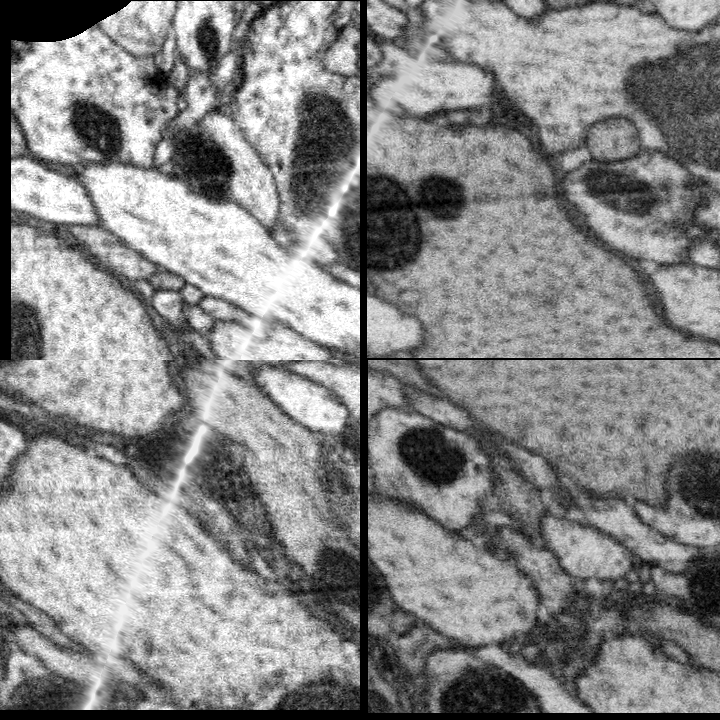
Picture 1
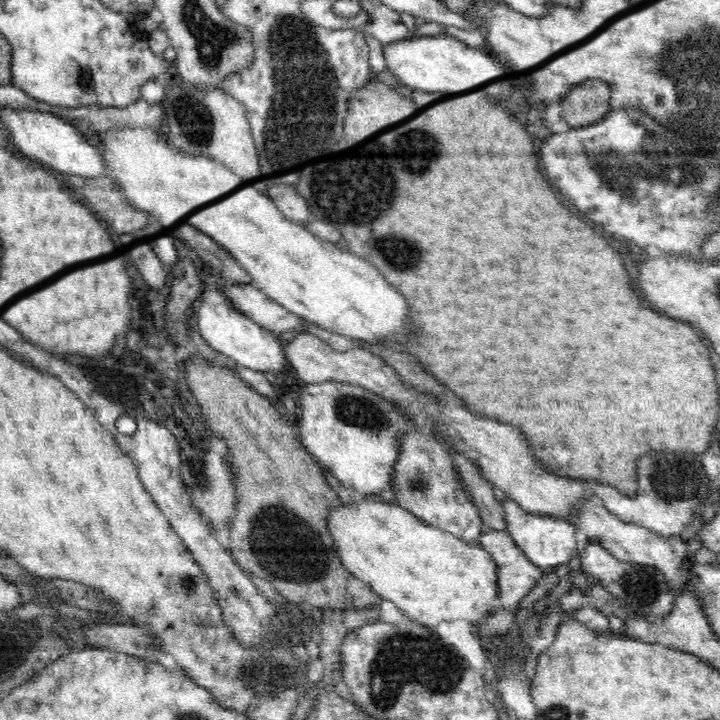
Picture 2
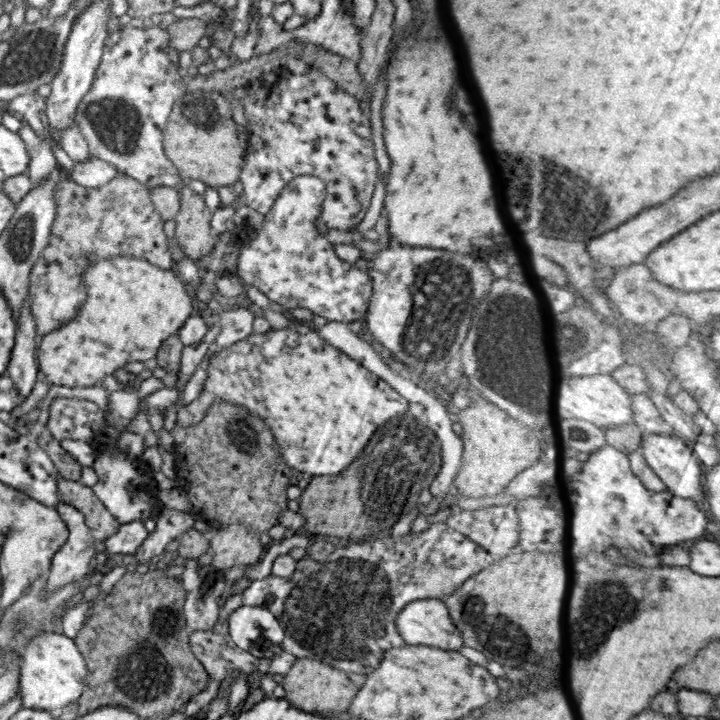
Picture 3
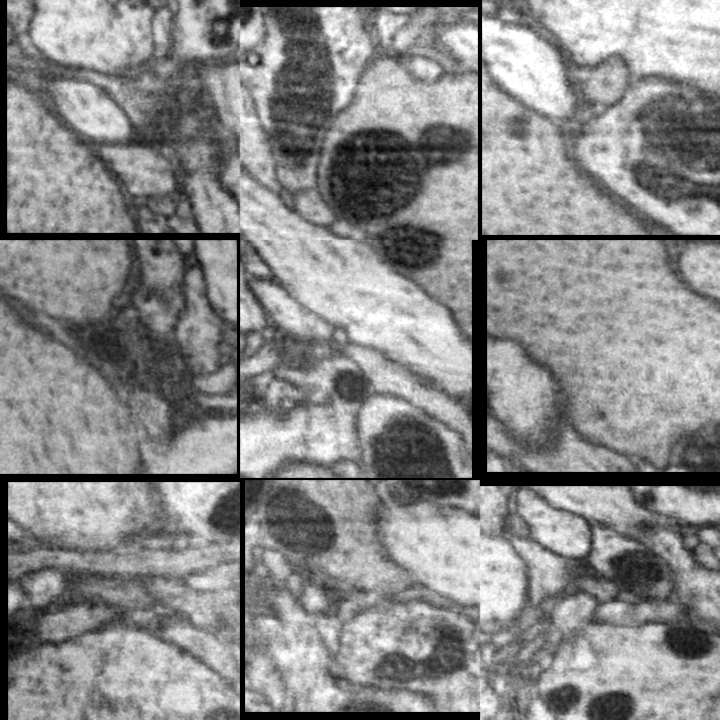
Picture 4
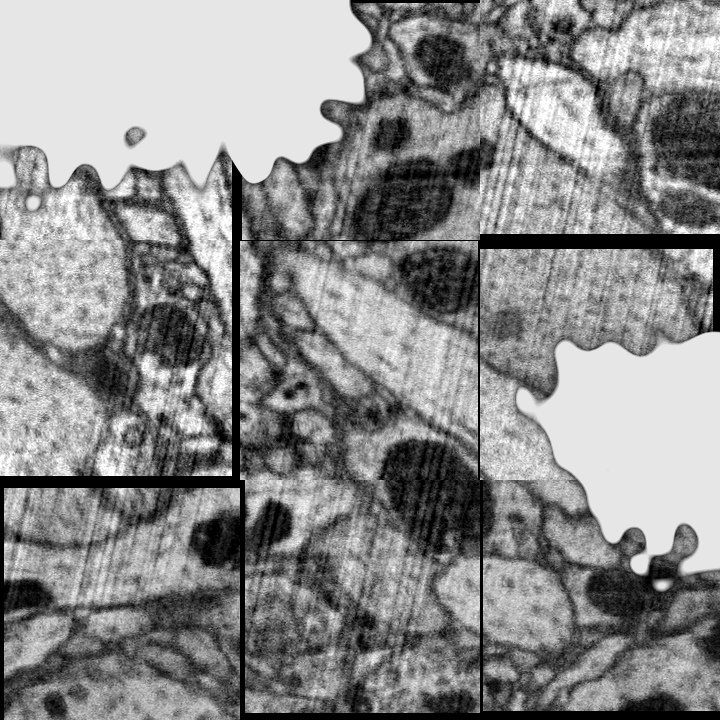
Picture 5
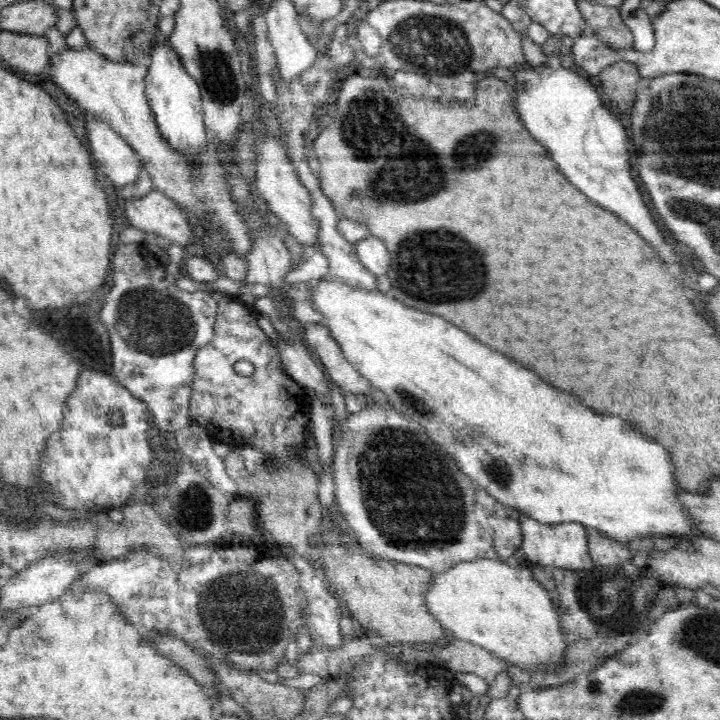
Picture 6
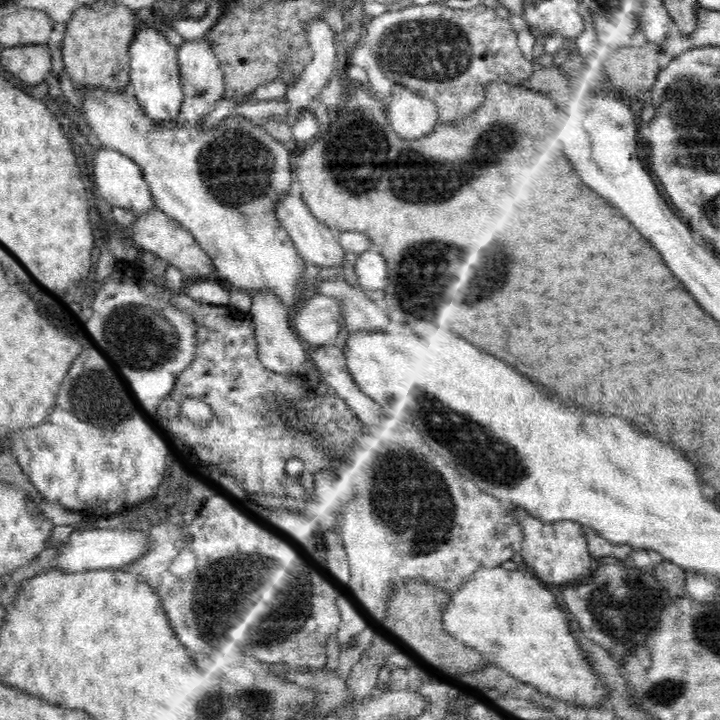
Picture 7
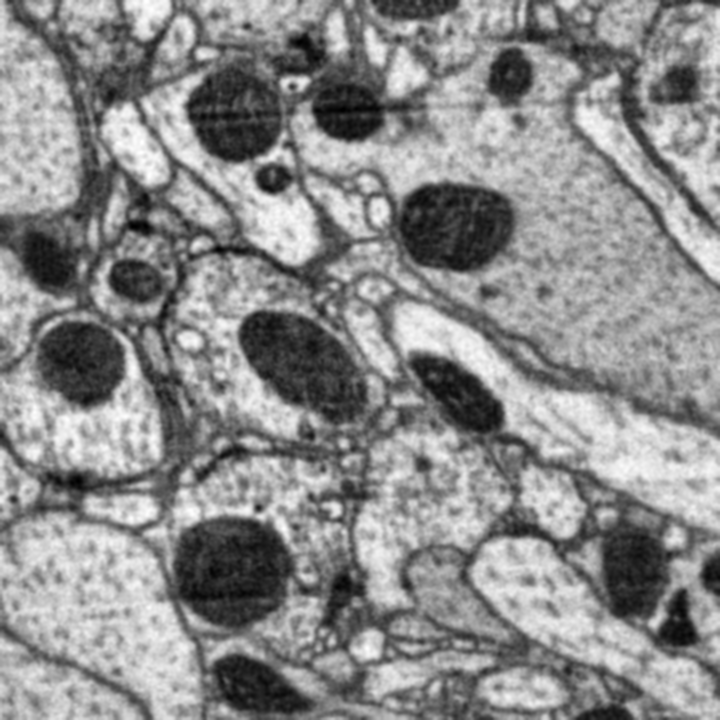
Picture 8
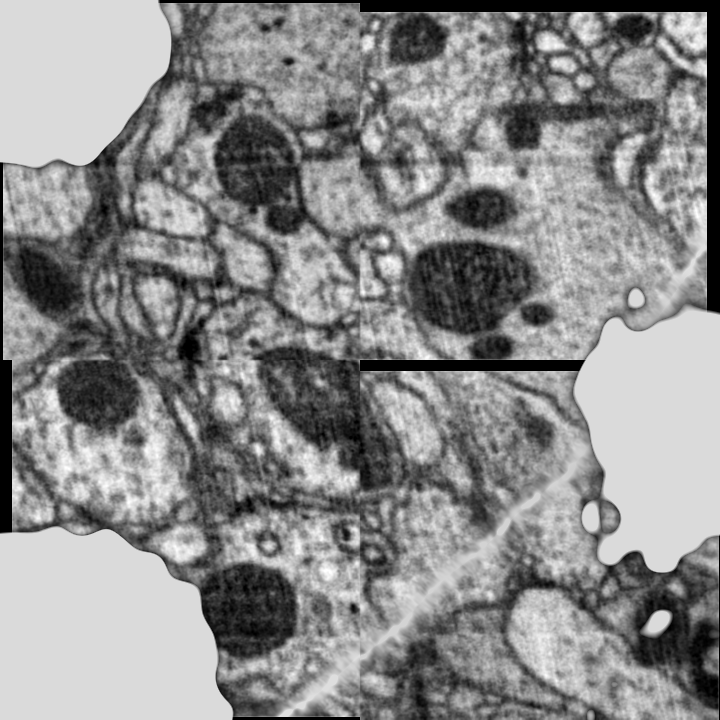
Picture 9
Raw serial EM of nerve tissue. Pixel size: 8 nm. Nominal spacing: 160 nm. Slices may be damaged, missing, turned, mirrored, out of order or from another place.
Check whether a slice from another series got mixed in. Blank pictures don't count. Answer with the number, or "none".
3

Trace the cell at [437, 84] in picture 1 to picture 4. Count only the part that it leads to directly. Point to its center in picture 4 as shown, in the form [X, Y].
[531, 70]

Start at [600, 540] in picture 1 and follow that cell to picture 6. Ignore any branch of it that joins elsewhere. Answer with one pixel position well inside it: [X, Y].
[553, 546]

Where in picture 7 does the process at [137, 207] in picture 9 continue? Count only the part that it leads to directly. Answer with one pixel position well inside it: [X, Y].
[120, 181]

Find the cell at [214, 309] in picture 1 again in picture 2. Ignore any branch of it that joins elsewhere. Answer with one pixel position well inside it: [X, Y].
[223, 261]

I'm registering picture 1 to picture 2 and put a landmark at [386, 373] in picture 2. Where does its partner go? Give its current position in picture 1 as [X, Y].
[437, 408]

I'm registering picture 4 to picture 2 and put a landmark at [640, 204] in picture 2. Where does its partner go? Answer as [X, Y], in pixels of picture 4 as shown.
[652, 185]

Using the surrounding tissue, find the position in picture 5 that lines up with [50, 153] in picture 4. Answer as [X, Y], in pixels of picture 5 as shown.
[46, 205]

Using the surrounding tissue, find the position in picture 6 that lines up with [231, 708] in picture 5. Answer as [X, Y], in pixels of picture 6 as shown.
[196, 682]

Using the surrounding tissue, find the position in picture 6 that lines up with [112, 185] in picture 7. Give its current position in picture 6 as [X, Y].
[124, 170]

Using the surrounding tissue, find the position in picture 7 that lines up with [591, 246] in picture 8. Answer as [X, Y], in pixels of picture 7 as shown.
[607, 288]

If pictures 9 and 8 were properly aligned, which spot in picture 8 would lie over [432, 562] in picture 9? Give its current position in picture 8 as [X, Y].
[426, 503]

